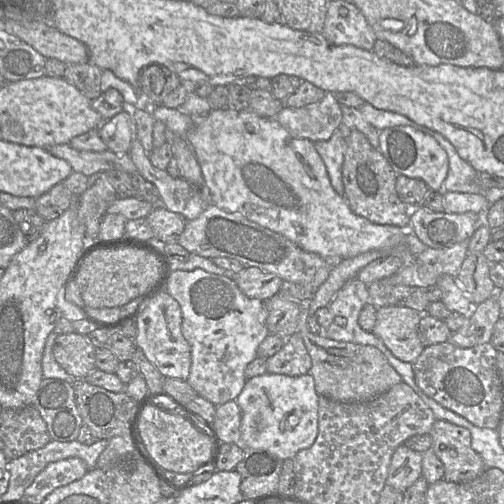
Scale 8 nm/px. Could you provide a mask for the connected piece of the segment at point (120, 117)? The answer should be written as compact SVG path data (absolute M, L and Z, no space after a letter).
M123 111L103 121L98 132L108 150L117 154L129 153L132 142L137 138L133 117Z

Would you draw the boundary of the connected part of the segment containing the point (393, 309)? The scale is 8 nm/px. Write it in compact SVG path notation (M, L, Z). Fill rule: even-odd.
M379 306L372 333L399 360L413 364L425 348L419 336L422 314L399 306Z

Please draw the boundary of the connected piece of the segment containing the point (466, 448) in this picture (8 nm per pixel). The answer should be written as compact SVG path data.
M435 420L429 435L433 452L444 465L445 481L467 483L487 469L482 457L471 447L468 429L445 420Z

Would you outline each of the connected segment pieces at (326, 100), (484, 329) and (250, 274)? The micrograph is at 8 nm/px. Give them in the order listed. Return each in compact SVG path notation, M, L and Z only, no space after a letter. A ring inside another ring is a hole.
M332 92L315 103L295 108L283 106L275 119L294 137L312 142L328 140L342 124L341 104Z
M496 293L473 309L465 318L465 324L450 334L448 341L460 348L470 348L489 343L495 323L500 318L500 306Z
M244 267L236 273L235 282L247 297L266 301L279 292L283 280L257 267Z

